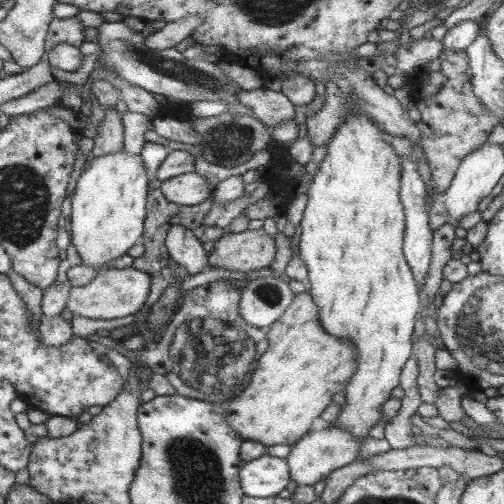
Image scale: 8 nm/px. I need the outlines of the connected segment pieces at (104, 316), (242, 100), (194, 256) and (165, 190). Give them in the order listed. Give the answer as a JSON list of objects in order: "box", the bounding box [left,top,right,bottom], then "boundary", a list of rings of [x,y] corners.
[{"box":[66,268,151,320],"boundary":[[[104,268],[90,281],[90,284],[72,287],[66,301],[66,308],[74,316],[96,320],[111,320],[136,315],[146,304],[150,292],[151,274],[130,268]]]},{"box":[234,88,296,127],"boundary":[[[264,88],[241,89],[234,101],[252,108],[256,119],[267,127],[292,120],[296,110],[296,105],[284,93]]]},{"box":[165,224,209,276],"boundary":[[[174,224],[166,233],[165,246],[169,258],[179,264],[190,276],[207,270],[209,258],[206,257],[206,250],[202,241],[195,236],[195,232]]]},{"box":[160,172,212,206],"boundary":[[[192,172],[162,182],[160,190],[169,202],[179,206],[195,206],[212,197],[211,188],[205,178]]]}]

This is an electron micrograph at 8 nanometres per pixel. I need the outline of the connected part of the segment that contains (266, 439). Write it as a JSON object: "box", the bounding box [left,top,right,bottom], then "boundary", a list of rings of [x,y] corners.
{"box":[224,291,358,448],"boundary":[[[310,291],[295,295],[292,305],[267,330],[269,345],[257,360],[257,367],[250,376],[251,383],[239,393],[238,398],[224,402],[227,423],[244,441],[256,441],[267,448],[276,444],[292,446],[311,430],[312,420],[326,410],[334,394],[345,391],[351,376],[355,375],[355,369],[358,368],[358,349],[348,339],[332,336],[324,330],[312,298]]]}

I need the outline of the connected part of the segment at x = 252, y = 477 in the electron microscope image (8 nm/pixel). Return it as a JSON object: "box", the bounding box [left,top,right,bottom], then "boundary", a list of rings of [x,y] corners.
{"box":[239,454,291,498],"boundary":[[[267,454],[245,463],[239,475],[244,494],[254,498],[278,496],[291,480],[287,460]]]}

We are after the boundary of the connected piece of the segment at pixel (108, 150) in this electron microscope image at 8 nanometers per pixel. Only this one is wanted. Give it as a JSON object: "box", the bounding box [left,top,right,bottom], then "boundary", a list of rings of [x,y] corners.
{"box":[92,107,123,158],"boundary":[[[116,107],[105,112],[104,120],[99,122],[97,134],[92,148],[92,158],[114,154],[123,149],[123,120]]]}

